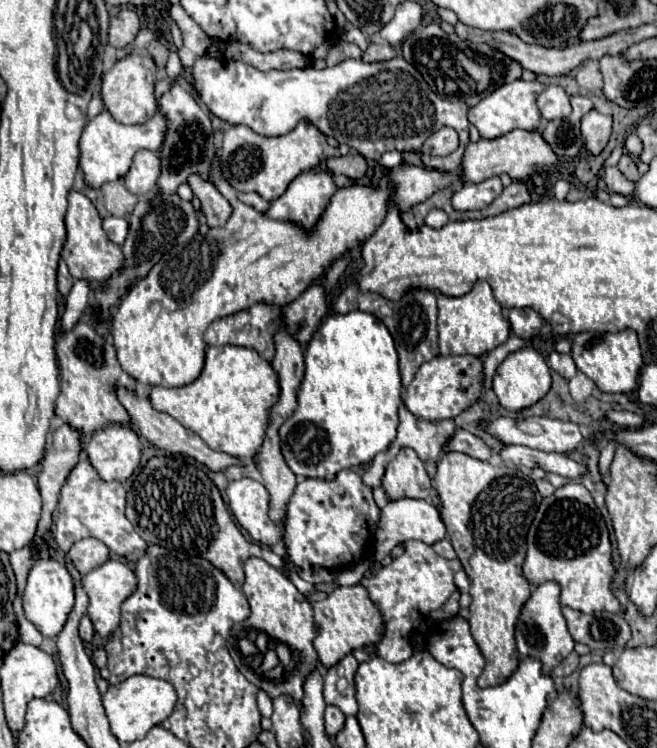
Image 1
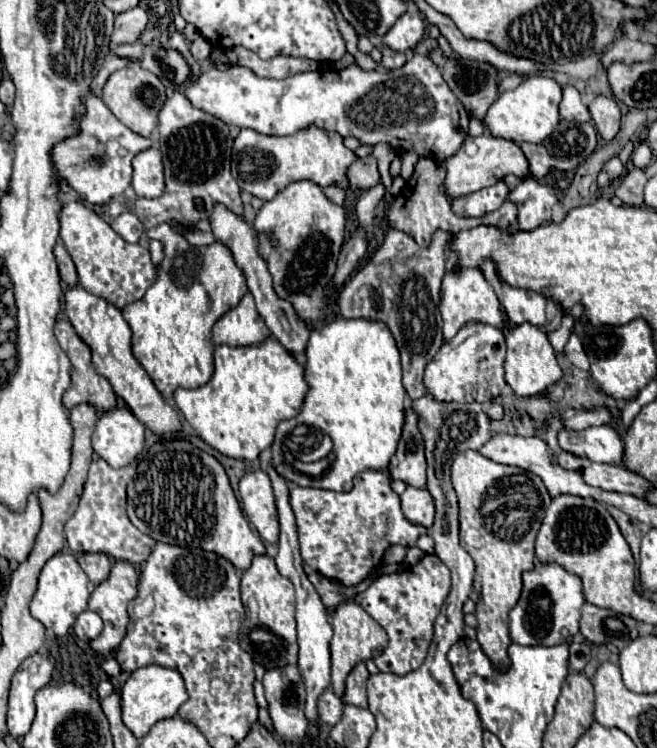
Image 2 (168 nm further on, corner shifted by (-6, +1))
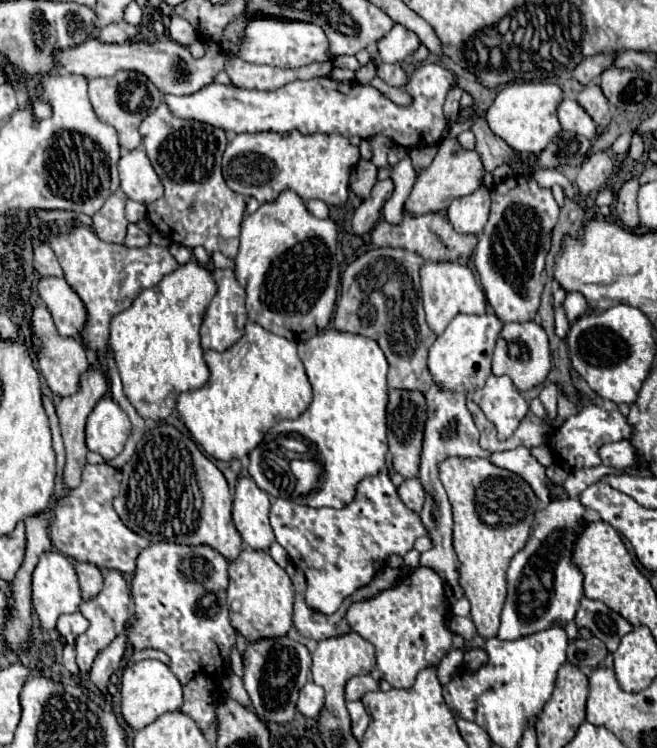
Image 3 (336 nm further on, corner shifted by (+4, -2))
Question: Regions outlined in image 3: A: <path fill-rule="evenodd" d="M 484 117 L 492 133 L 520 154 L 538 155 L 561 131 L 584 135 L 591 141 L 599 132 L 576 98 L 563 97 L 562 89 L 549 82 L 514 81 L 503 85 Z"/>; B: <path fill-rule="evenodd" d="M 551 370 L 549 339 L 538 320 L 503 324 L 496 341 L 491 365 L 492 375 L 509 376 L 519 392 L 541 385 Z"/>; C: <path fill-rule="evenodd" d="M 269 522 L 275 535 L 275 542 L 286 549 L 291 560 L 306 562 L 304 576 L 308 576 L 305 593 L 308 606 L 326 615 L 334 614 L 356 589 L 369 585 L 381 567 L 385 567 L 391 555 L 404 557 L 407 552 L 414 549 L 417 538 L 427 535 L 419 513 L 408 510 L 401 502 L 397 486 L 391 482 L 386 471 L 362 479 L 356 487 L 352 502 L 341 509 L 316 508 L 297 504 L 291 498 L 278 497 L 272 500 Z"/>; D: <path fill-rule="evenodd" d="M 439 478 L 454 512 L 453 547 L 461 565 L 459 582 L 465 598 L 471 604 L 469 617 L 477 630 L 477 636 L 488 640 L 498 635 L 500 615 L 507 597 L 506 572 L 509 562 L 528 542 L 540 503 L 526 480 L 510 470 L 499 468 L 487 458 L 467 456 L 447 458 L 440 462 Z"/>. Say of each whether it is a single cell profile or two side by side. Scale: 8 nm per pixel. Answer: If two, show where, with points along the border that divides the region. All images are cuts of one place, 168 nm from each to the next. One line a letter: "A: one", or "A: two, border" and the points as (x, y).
A: two, border (563, 97), (556, 106), (556, 117), (561, 130)
B: one
C: one
D: one

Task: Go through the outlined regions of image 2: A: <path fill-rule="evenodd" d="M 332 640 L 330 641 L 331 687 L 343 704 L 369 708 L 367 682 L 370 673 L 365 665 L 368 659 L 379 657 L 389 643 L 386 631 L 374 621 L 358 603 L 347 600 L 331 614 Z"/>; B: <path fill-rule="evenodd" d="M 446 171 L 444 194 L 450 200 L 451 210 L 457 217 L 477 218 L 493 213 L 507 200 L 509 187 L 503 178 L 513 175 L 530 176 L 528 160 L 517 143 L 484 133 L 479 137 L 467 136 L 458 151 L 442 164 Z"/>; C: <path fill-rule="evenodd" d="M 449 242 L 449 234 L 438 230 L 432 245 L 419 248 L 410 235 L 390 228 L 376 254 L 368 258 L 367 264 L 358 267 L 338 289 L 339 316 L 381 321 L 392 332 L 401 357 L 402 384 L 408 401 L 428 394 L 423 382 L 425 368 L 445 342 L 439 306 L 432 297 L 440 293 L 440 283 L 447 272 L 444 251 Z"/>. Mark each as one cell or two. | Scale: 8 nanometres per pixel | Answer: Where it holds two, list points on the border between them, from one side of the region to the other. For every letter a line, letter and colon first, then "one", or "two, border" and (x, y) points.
A: two, border (363, 662), (359, 662), (346, 675), (342, 699)
B: two, border (502, 180), (497, 180), (493, 184), (458, 196), (450, 201)
C: one

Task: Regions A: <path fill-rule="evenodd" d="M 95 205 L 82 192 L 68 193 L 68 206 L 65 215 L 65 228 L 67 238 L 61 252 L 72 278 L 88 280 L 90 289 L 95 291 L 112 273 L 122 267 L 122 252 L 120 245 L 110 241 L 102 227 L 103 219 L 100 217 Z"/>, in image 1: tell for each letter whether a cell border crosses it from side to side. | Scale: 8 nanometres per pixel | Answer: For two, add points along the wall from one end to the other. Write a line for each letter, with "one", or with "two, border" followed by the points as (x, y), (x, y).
A: one

